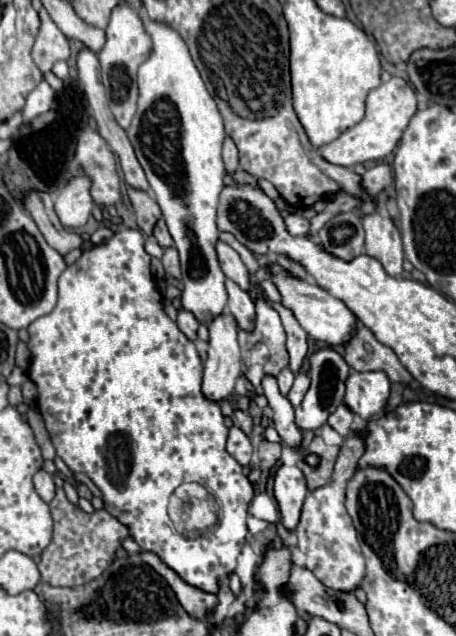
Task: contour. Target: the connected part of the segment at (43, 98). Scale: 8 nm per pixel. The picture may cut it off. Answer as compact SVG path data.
M41 81L37 85L37 89L33 89L27 95L27 103L23 107L23 123L29 125L37 115L47 113L51 109L51 105L53 105L53 99L55 99L53 89L47 85L47 81Z

